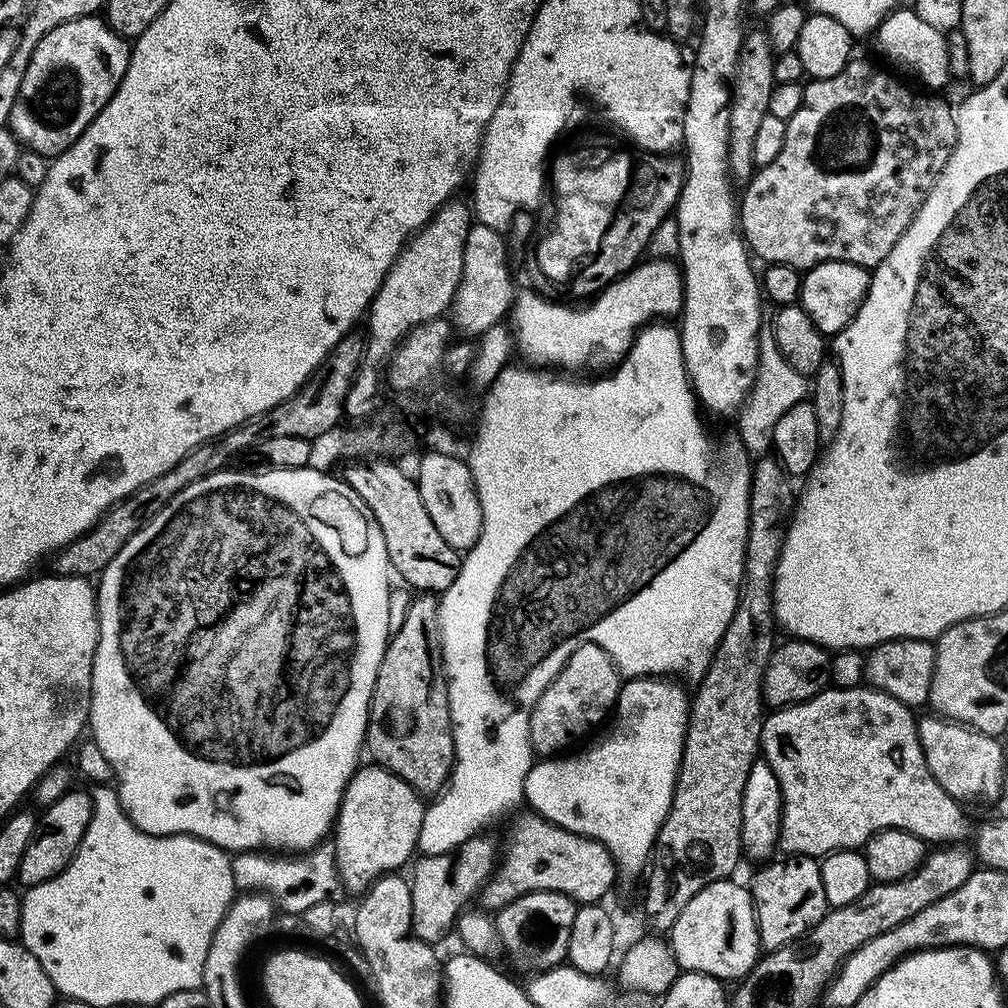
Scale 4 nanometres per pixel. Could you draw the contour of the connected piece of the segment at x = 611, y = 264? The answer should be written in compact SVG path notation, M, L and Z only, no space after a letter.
M664 154L659 157L660 164L664 168L656 168L652 176L657 180L656 189L652 192L652 197L644 204L641 212L624 212L613 215L605 230L605 237L595 255L587 262L580 264L578 274L570 282L570 287L574 290L574 296L578 298L590 298L606 290L607 286L613 284L628 271L641 263L644 251L648 248L648 243L652 240L652 235L664 224L664 219L673 215L678 201L680 201L680 191L684 189L684 177L686 175L686 164L683 159L675 160L675 155Z

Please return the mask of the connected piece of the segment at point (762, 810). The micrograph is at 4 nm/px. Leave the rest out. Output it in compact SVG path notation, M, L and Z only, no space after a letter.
M757 762L746 778L740 815L740 841L736 851L738 868L744 872L765 873L782 855L785 826L784 791L767 762Z

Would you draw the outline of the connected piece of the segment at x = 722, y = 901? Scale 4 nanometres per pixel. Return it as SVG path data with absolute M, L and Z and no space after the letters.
M732 874L715 876L710 882L702 882L694 894L690 894L674 917L676 942L680 957L688 968L705 972L721 982L738 978L749 972L763 958L766 941L760 911L756 905L755 891L747 888Z

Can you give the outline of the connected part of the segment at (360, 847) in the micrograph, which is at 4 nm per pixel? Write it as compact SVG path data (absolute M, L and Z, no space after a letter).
M365 764L354 774L332 828L332 845L341 885L363 893L379 877L399 871L415 855L421 841L426 806L414 790L377 764Z

